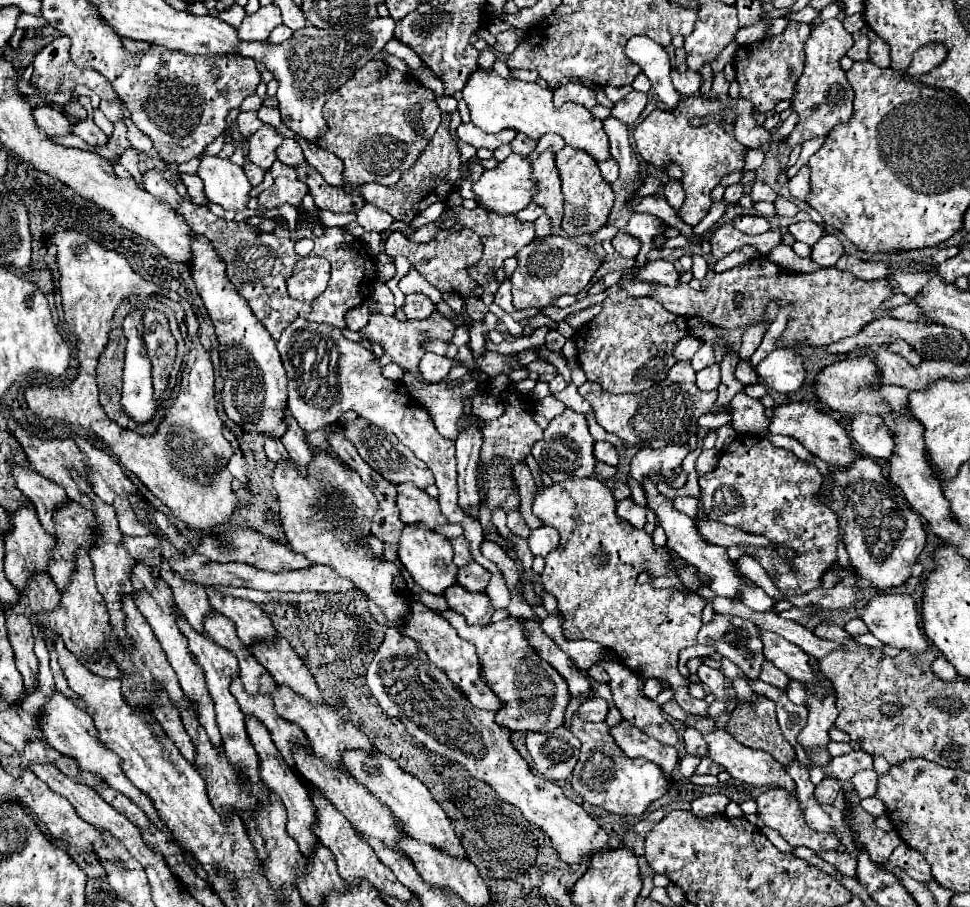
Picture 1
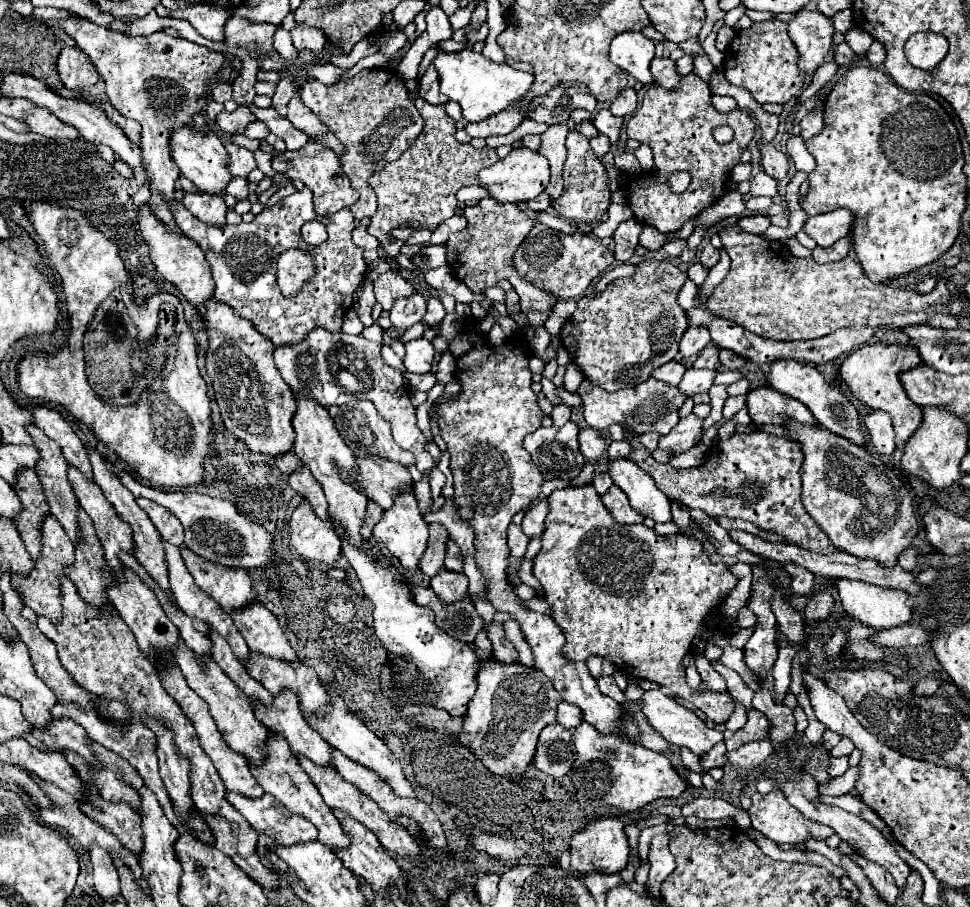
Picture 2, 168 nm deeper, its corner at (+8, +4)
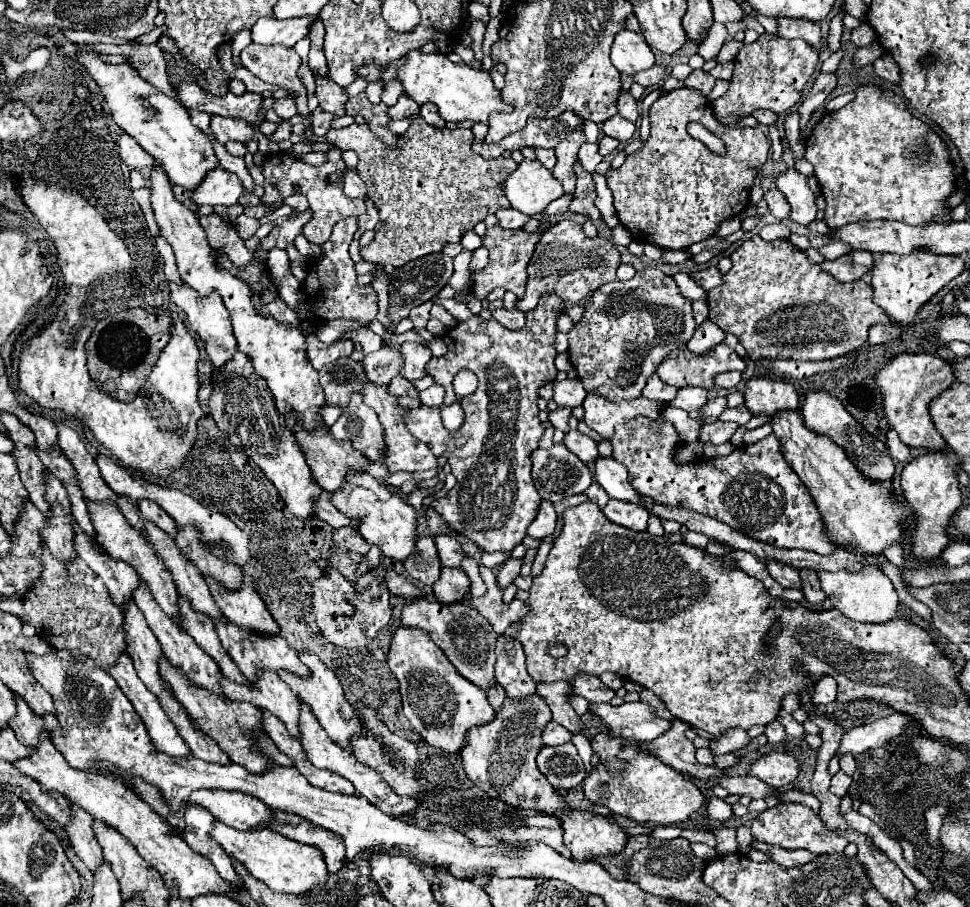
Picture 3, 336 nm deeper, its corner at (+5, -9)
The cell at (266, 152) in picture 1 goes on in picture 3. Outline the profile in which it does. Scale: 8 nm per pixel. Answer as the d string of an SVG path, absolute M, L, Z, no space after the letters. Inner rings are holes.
M217 167L205 175L201 185L193 189L189 199L195 205L235 205L241 193L243 187L239 177Z

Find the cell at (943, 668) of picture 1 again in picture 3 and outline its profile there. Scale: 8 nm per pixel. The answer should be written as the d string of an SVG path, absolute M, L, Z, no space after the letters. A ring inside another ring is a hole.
M893 713L885 719L879 719L875 723L869 723L869 725L861 725L861 727L855 727L851 729L849 733L843 735L841 739L841 747L837 749L835 757L841 757L845 753L863 753L863 751L869 751L869 749L877 749L881 747L885 741L901 735L903 727L909 725L911 719L905 717L905 715L899 715L899 713Z

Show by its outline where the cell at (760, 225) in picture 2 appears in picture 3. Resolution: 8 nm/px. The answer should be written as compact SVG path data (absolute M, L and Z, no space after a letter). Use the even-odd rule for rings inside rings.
M773 223L773 225L765 225L761 231L759 231L759 237L765 239L765 241L777 241L777 239L787 239L791 235L791 229L783 223Z

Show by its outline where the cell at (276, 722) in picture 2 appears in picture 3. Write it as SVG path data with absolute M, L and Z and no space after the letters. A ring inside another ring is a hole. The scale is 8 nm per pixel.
M261 669L257 673L257 681L251 685L239 685L221 677L221 689L231 701L247 701L259 709L269 709L285 723L287 731L299 739L299 697L275 671Z

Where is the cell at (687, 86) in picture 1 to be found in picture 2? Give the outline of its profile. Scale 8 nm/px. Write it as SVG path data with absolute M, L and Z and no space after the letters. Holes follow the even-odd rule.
M654 58L650 64L650 72L654 74L656 84L666 90L676 90L682 80L682 76L676 72L676 62L670 58Z

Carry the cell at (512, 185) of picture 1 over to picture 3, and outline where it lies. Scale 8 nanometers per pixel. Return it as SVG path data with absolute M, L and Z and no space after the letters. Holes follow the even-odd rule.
M525 159L507 177L505 195L513 209L533 217L543 213L551 201L559 199L563 195L563 187L537 159Z

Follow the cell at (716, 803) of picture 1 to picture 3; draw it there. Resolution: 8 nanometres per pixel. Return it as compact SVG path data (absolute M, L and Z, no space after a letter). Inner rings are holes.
M717 827L715 831L717 837L717 855L731 855L731 853L739 853L739 845L737 845L737 837L735 837L735 829L731 827Z

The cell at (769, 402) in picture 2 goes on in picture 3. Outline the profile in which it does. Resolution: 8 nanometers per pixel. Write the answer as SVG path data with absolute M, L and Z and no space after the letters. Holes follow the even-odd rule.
M751 377L745 389L745 405L753 415L775 415L777 411L799 407L797 389L785 379Z

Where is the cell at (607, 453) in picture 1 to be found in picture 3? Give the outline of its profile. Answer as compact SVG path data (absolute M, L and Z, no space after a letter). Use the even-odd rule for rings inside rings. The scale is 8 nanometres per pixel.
M571 429L571 431L565 433L563 445L565 445L571 453L575 453L583 463L591 463L591 461L595 461L597 455L599 455L599 453L597 453L597 443L595 443L589 435L585 435L585 433L577 431L577 429Z

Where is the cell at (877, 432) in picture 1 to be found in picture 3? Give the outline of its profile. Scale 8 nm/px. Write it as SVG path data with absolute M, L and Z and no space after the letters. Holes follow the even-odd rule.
M893 429L887 431L887 447L889 447L889 455L893 457L893 461L903 463L911 459L911 449L899 439L899 435Z

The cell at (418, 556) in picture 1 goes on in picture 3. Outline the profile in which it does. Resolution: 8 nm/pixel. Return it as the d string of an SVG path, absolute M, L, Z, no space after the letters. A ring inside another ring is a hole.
M349 469L345 483L341 489L331 493L331 503L349 519L359 519L359 533L367 543L377 545L385 557L405 561L415 549L415 535L417 535L417 523L415 523L415 511L411 505L407 505L401 497L395 497L389 493L377 479L373 479L365 471Z

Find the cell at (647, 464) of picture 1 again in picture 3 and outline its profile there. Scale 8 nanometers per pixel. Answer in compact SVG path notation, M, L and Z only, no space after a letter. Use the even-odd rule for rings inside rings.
M713 421L713 423L703 425L701 435L699 435L699 441L701 441L701 443L711 441L713 445L727 443L737 429L739 429L737 423L731 423L731 421Z

